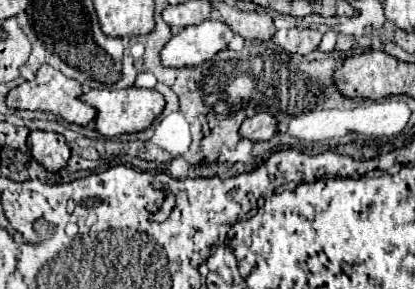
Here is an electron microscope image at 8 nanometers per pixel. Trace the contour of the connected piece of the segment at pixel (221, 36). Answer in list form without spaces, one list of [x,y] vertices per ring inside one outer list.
[[[201,22],[175,34],[161,52],[161,60],[171,68],[197,68],[215,54],[227,50],[235,32],[225,22]]]

